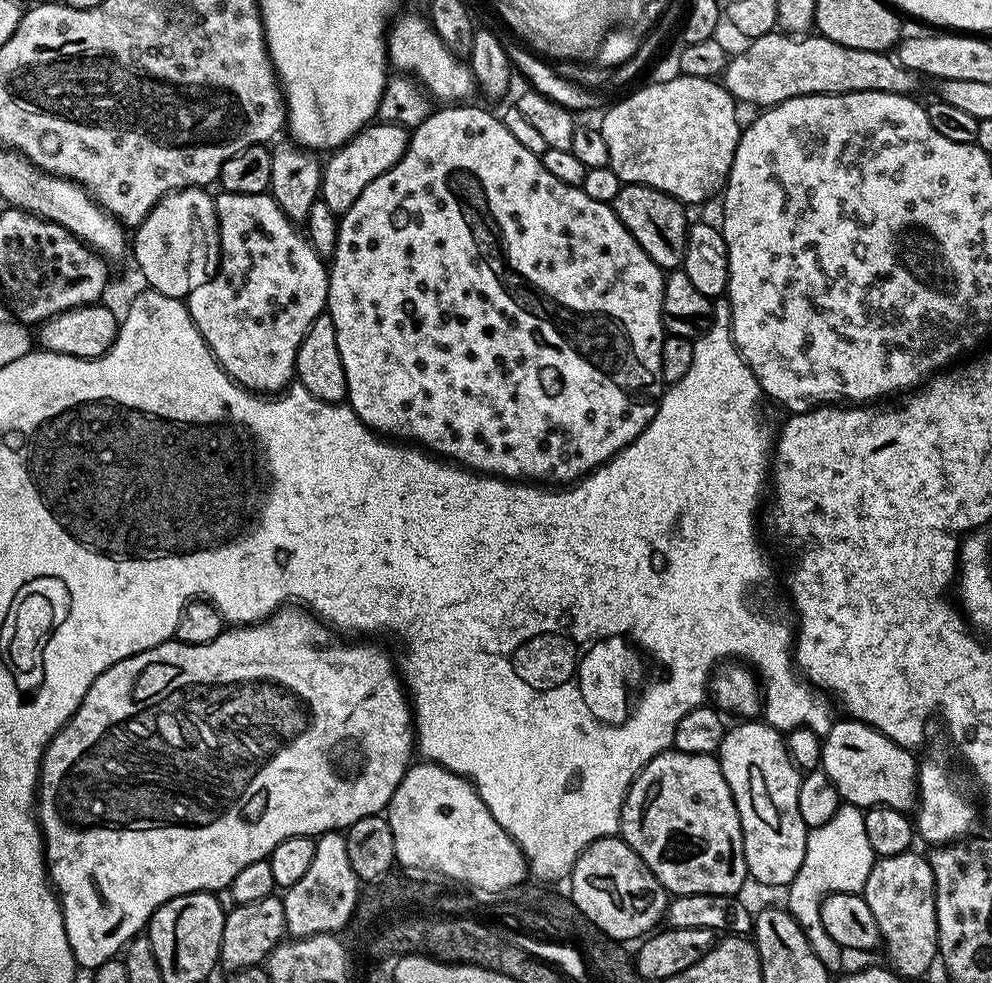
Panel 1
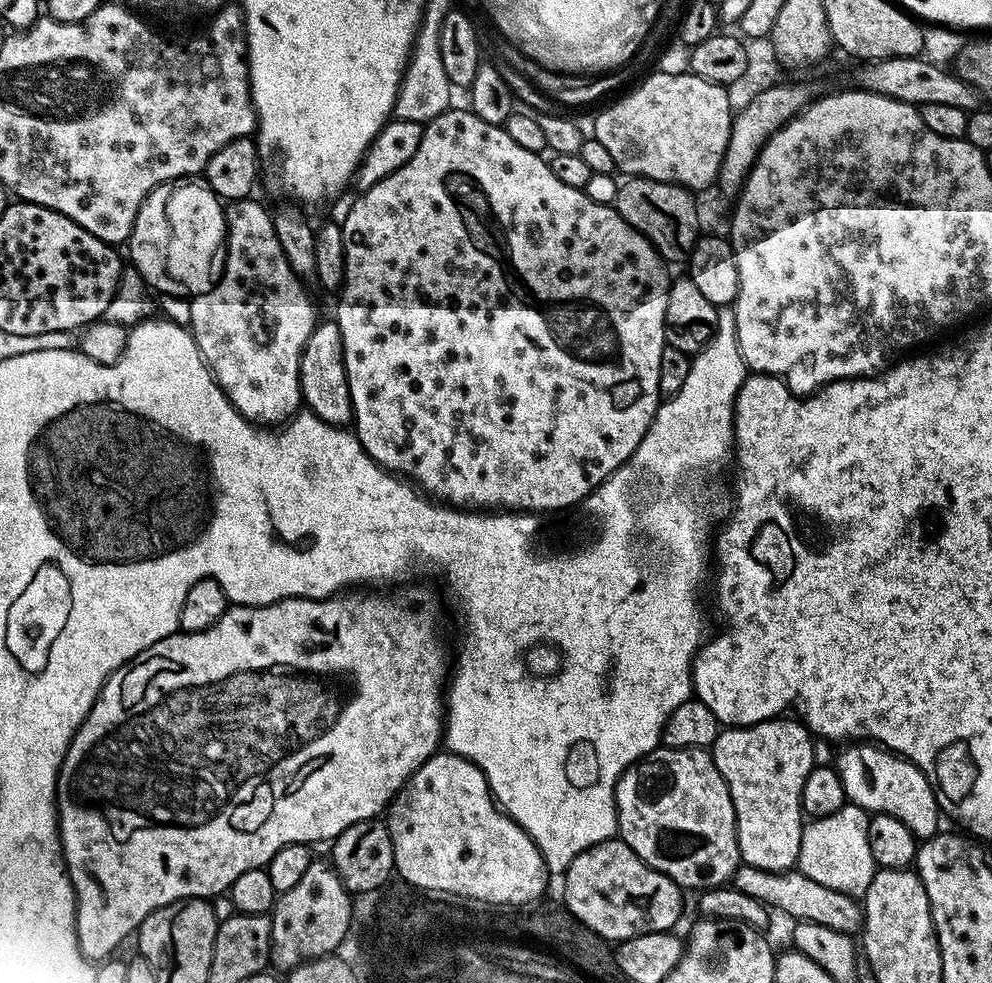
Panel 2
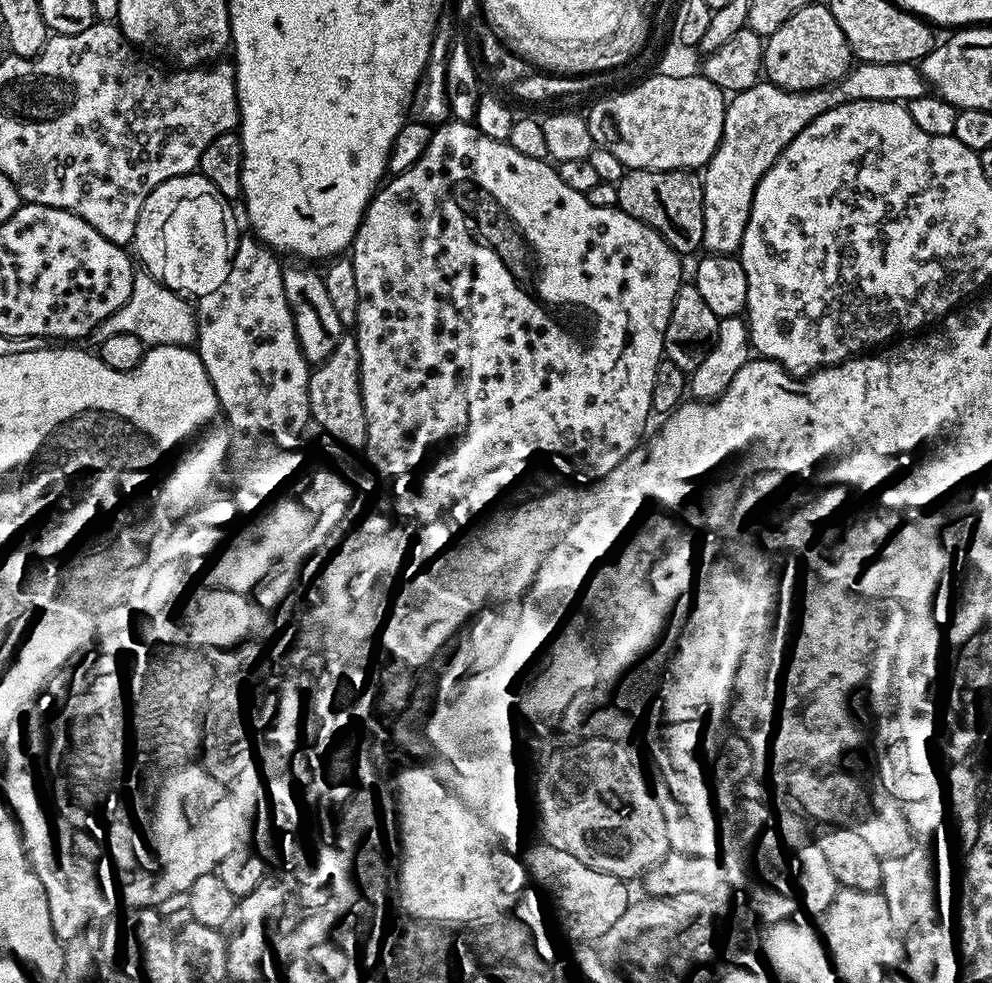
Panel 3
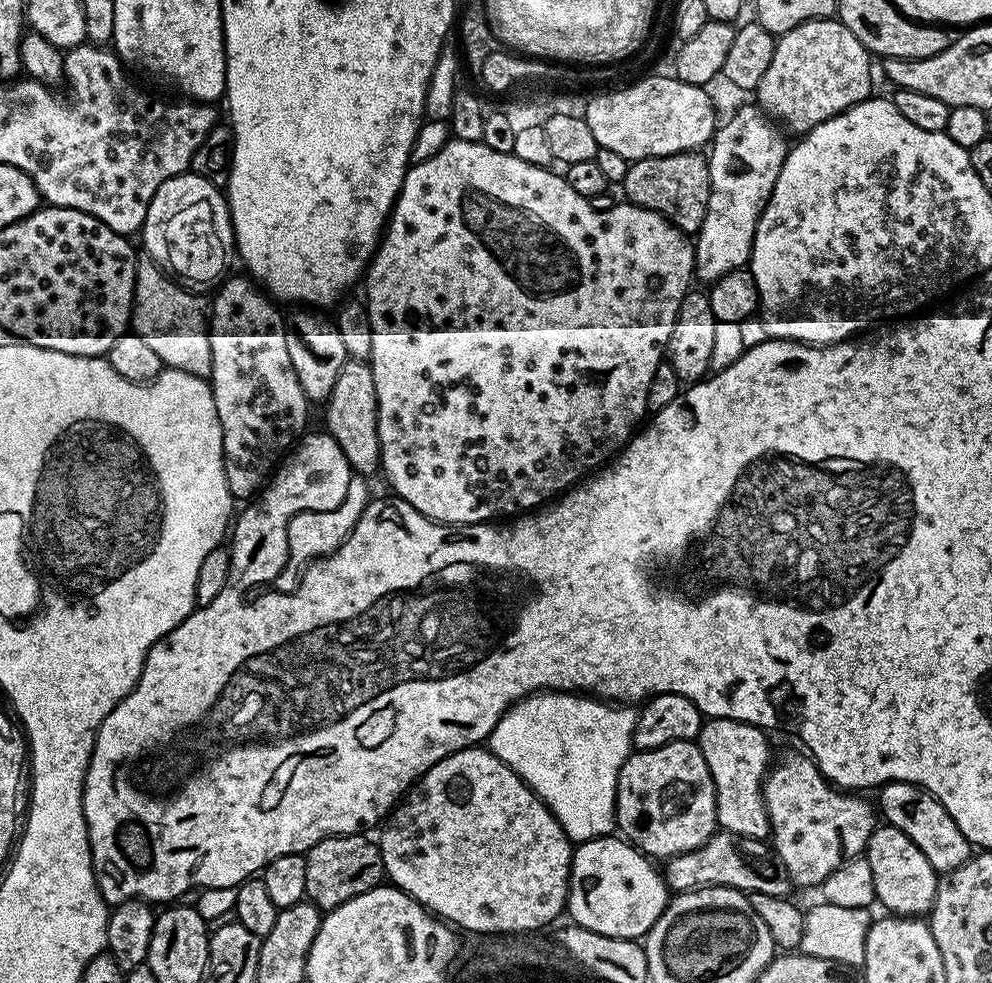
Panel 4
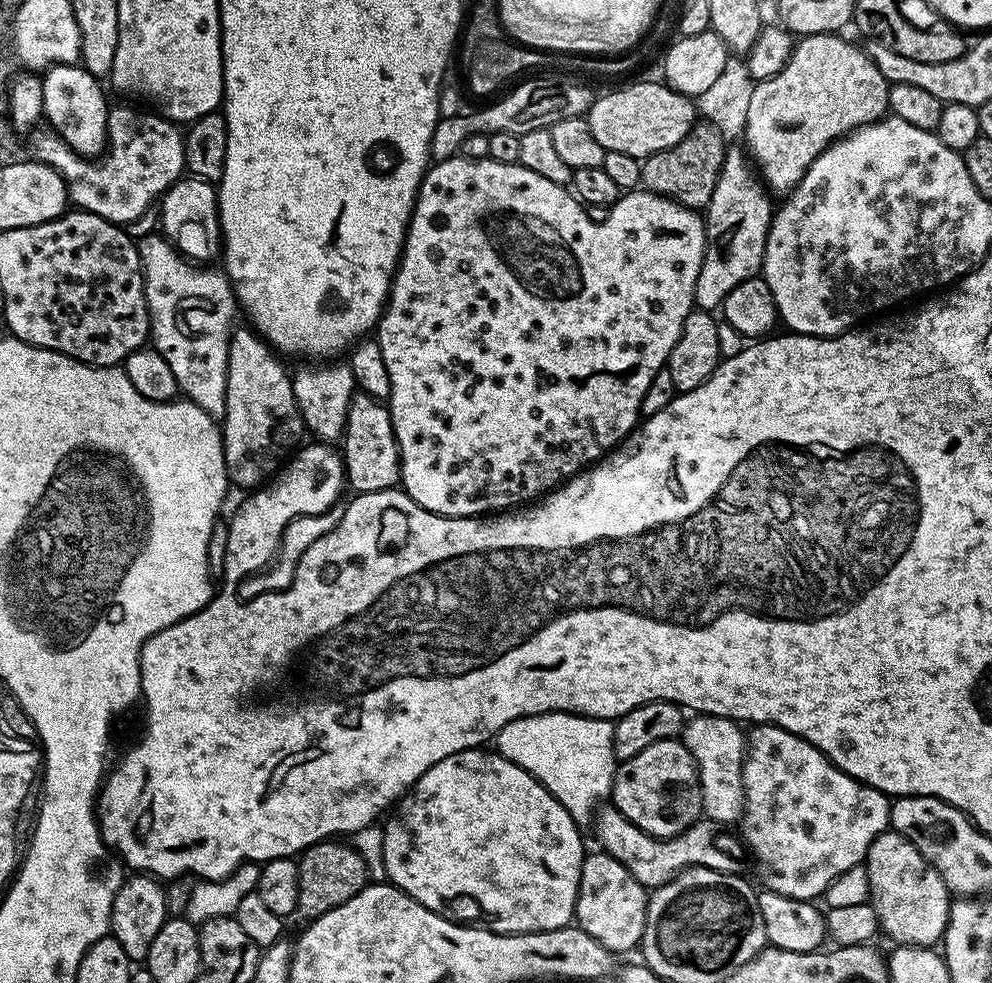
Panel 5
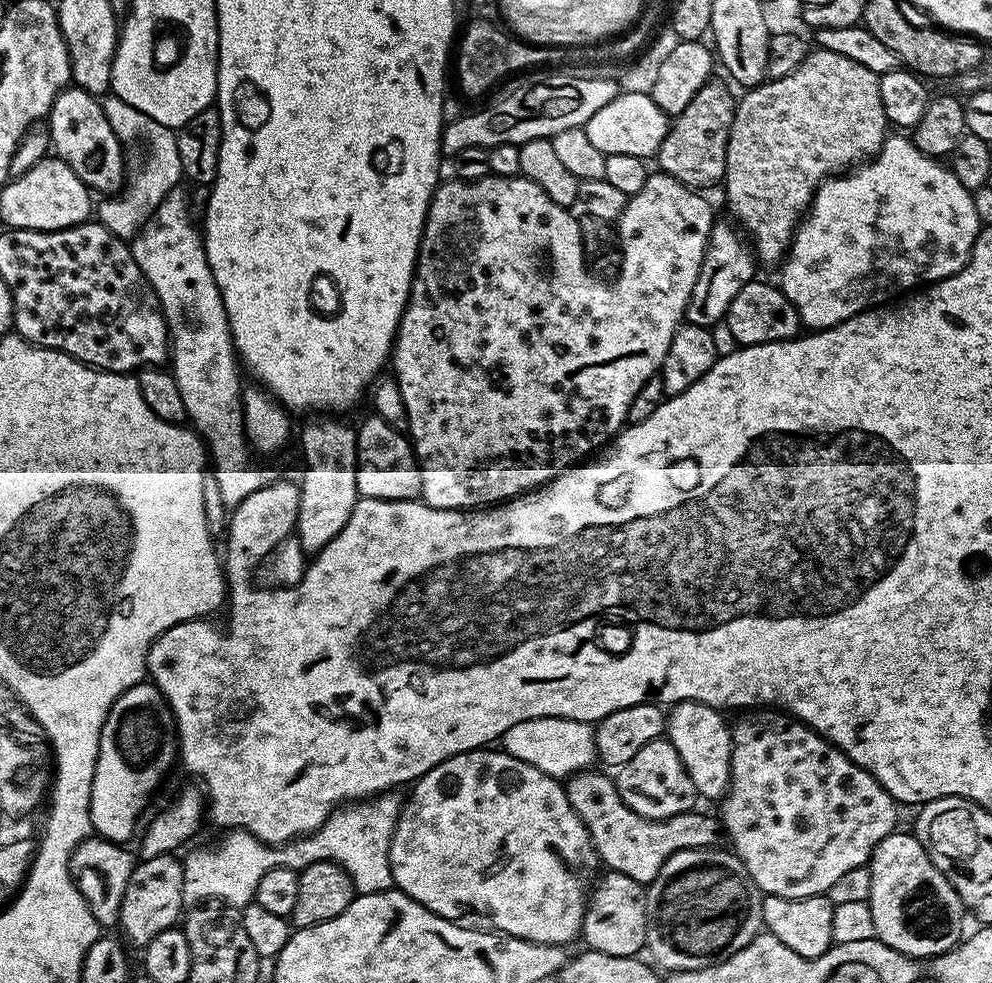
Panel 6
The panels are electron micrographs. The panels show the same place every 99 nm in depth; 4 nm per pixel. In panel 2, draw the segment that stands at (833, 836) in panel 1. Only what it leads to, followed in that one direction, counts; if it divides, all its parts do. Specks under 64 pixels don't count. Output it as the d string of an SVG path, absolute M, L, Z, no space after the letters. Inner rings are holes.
M846 802L832 815L807 821L802 838L799 839L797 871L806 874L814 882L821 882L822 886L829 886L832 890L857 898L863 897L878 870L877 862L870 851L869 819L869 813L863 808Z

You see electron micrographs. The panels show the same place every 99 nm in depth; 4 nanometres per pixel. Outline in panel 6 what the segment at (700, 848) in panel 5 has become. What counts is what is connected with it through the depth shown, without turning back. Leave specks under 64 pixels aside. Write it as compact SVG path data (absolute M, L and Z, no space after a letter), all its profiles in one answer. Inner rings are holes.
M596 771L572 773L567 777L566 791L570 806L574 806L578 818L586 826L599 863L605 869L626 874L626 878L634 878L634 882L647 886L654 882L658 870L662 870L662 862L666 862L670 854L691 848L714 848L721 843L722 824L715 815L707 816L701 810L693 810L665 820L651 820L622 802L615 779L609 773L607 776Z

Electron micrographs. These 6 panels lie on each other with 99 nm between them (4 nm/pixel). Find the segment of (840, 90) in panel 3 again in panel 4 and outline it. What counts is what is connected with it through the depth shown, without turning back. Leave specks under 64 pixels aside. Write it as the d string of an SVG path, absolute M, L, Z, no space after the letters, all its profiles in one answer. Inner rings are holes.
M749 102L749 104L745 106L745 108L738 109L737 112L734 113L733 116L725 122L725 124L723 121L723 123L721 123L719 127L717 127L716 134L710 141L710 149L712 148L712 152L709 151L707 153L708 169L710 170L710 186L712 187L712 189L710 190L710 202L708 203L708 209L706 210L706 218L702 222L702 226L700 227L699 232L695 233L694 236L694 247L696 250L696 271L694 273L694 276L697 281L708 280L707 282L714 282L715 280L722 278L726 274L741 271L741 269L743 269L745 265L747 265L749 261L751 261L752 243L754 242L756 227L758 226L758 222L760 221L760 216L762 215L762 213L764 213L764 205L770 198L770 194L774 190L774 182L778 182L778 174L782 170L784 159L788 157L790 144L789 141L784 141L783 135L785 136L785 133L781 131L776 121L773 120L772 117L767 116L767 114L765 114L759 106L752 102Z

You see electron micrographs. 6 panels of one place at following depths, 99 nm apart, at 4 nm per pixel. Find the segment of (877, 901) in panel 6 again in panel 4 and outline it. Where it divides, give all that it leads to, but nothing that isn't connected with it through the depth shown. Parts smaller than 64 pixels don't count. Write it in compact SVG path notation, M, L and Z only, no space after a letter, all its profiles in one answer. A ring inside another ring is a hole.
M878 826L868 839L866 859L873 875L875 899L889 913L897 916L923 917L931 913L936 897L938 873L932 869L926 854L902 834L902 830L891 826ZM924 912L924 913L923 913Z

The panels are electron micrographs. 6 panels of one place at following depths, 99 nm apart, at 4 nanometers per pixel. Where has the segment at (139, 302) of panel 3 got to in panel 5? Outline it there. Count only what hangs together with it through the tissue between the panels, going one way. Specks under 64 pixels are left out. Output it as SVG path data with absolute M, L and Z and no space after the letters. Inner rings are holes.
M163 235L139 237L140 266L148 303L150 344L170 365L180 392L213 418L223 417L226 406L228 338L234 331L232 311L237 311L232 281L223 271L201 266L177 252Z

